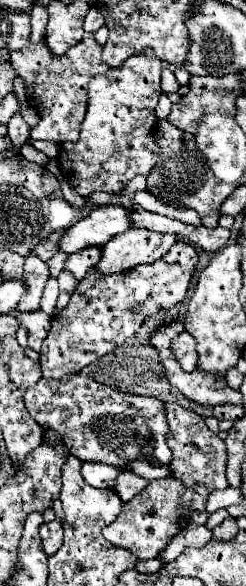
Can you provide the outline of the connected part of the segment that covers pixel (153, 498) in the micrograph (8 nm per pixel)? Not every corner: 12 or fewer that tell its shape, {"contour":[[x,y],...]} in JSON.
{"contour":[[151,481],[103,537],[153,559],[179,533],[183,483]]}

